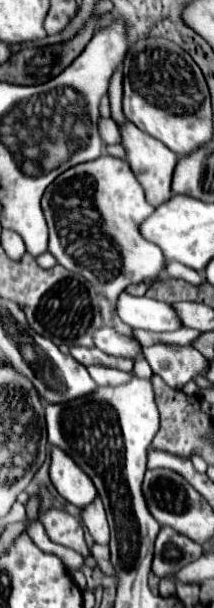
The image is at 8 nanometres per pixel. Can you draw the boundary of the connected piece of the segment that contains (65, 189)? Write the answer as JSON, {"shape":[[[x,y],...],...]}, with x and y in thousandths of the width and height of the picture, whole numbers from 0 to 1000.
{"shape":[[[477,255],[439,265],[327,275],[224,304],[196,324],[196,347],[234,377],[224,413],[318,446],[411,459],[467,485],[495,485],[533,503],[533,541],[617,554],[617,541],[551,525],[542,492],[617,465],[682,456],[738,456],[766,446],[757,413],[682,396],[645,370],[710,354],[673,311],[617,288],[579,262]]]}

